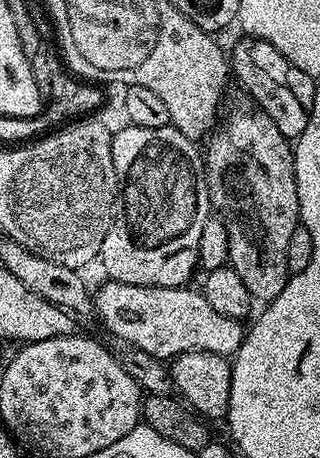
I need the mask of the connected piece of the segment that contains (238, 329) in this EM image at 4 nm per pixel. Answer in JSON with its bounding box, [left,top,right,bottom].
[94,279,245,359]

